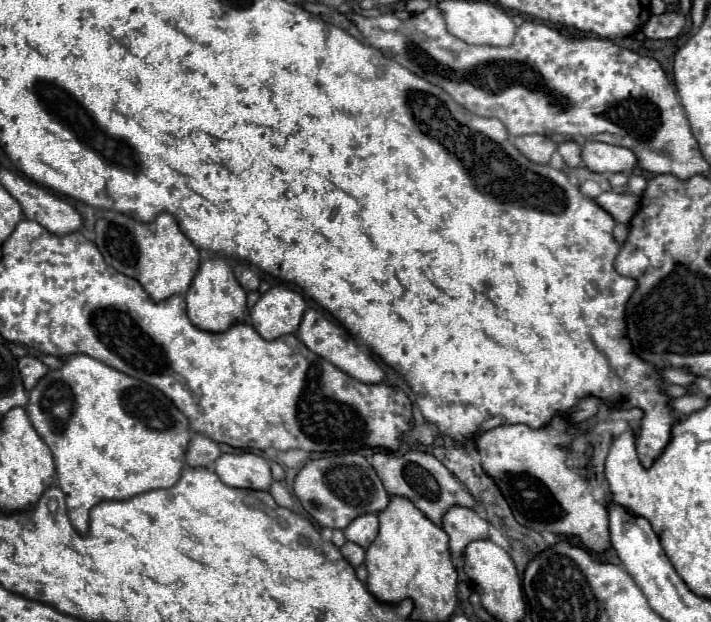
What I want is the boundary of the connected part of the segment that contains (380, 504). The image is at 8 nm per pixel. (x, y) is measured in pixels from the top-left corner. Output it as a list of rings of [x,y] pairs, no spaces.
[[[342,454],[308,462],[294,480],[294,494],[312,520],[316,520],[322,528],[336,530],[344,530],[358,516],[382,512],[390,502],[378,474],[360,454]]]

